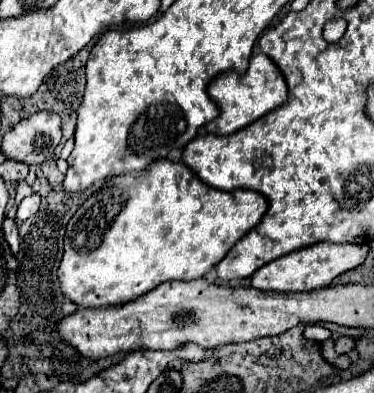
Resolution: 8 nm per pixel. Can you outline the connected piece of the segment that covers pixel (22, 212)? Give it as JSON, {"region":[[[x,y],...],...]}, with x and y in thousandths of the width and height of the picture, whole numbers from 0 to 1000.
{"region":[[[86,494],[86,499],[75,499],[75,504],[64,504],[64,509],[53,514],[43,560],[70,560],[70,555],[80,555],[80,550],[96,545],[96,539],[102,539],[102,499]]]}

